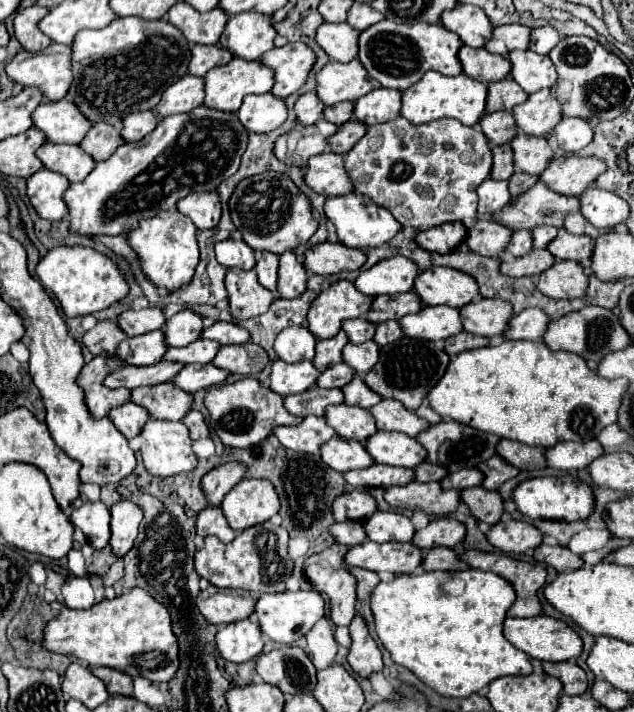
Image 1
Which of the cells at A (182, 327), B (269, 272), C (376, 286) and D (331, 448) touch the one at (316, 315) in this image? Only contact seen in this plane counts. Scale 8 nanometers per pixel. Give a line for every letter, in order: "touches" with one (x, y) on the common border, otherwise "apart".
A: apart
B: apart
C: touches (361, 292)
D: apart

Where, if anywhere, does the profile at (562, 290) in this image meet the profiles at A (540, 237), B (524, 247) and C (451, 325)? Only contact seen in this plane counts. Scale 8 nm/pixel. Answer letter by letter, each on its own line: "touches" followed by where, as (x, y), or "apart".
A: apart
B: apart
C: apart

